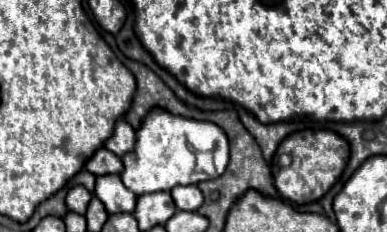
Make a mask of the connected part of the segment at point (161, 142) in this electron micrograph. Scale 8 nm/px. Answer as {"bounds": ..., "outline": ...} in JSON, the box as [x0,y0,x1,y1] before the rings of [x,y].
{"bounds":[123,110,229,194],"outline":[[[153,110],[149,118],[145,118],[145,126],[137,130],[137,146],[133,154],[125,154],[123,160],[123,184],[135,194],[149,194],[149,192],[169,192],[171,188],[179,184],[197,184],[201,180],[207,180],[207,174],[201,174],[195,170],[195,158],[193,150],[215,150],[217,158],[217,176],[225,172],[225,166],[229,162],[229,142],[213,122],[197,122],[189,118],[177,118],[173,114],[161,114],[161,110]]]}

